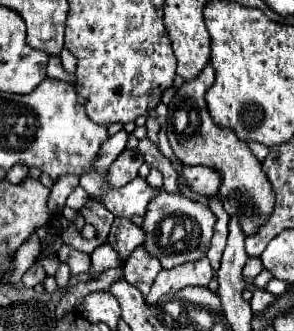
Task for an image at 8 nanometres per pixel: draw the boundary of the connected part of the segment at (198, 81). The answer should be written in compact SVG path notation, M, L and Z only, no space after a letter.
M208 63L194 79L184 81L182 87L178 87L174 99L168 103L168 141L184 165L204 165L222 173L224 181L218 195L222 197L224 209L228 215L238 215L238 219L242 219L242 227L246 227L246 235L252 235L258 229L258 223L270 215L274 193L260 167L260 161L248 149L248 145L240 141L232 129L222 129L212 121L204 101L204 95L212 83L214 67Z

